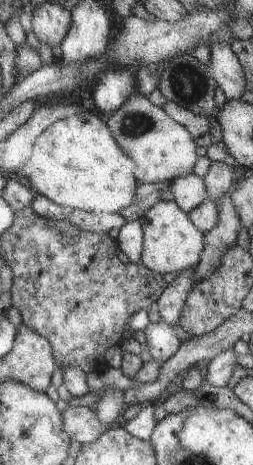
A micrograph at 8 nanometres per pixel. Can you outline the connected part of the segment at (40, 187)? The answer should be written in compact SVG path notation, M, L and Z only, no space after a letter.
M82 111L52 123L40 135L31 158L17 173L30 181L35 194L42 195L57 205L94 214L114 214L131 206L139 194L140 183L135 171L135 161L120 148L107 123L94 113Z

